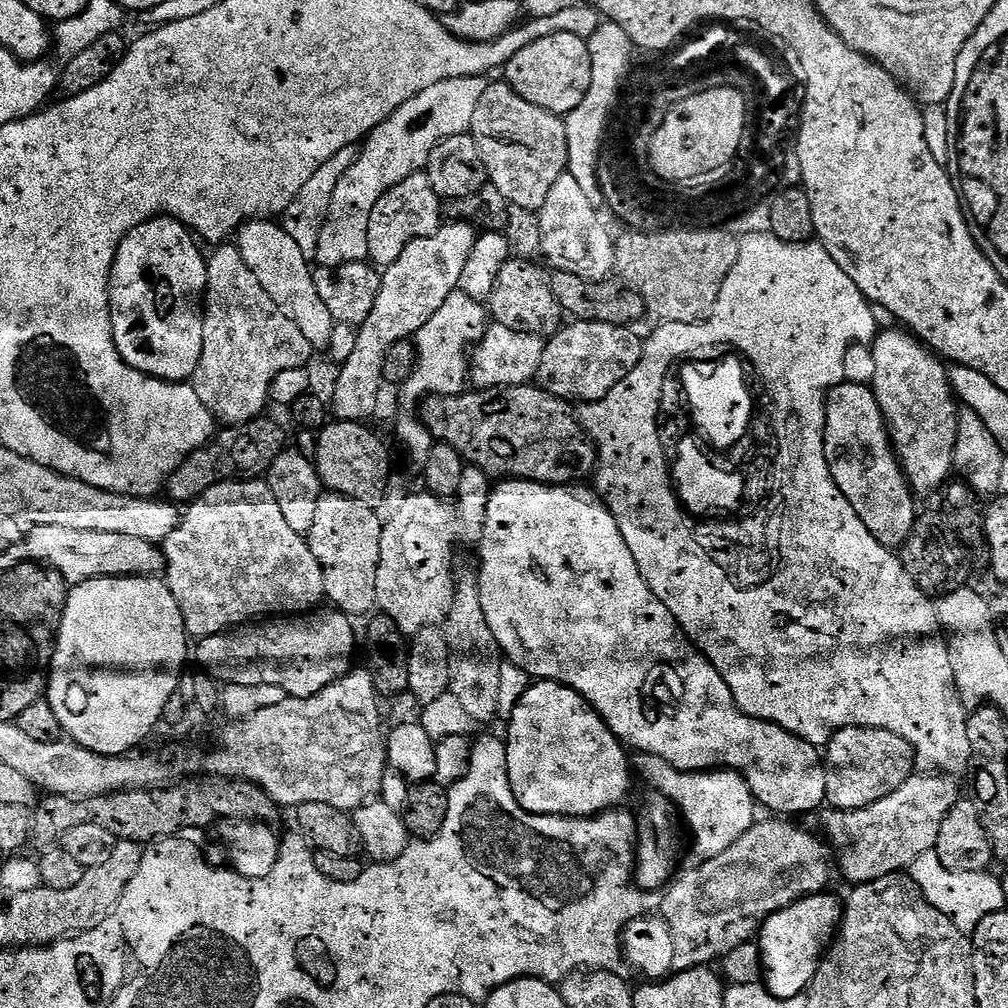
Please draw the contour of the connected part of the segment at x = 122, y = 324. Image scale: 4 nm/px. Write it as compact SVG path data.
M157 216L155 220L142 222L130 234L124 236L124 240L118 246L116 257L112 263L112 273L108 283L108 305L110 306L110 318L112 319L112 333L118 354L134 370L143 372L145 376L153 376L156 380L165 382L188 382L198 370L198 362L202 358L202 342L204 341L204 292L208 289L208 262L205 253L200 253L197 237L179 220L173 220L170 216Z

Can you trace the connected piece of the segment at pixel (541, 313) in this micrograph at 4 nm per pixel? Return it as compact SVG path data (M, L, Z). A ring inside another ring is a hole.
M509 258L502 266L498 279L494 281L494 294L486 302L487 311L495 323L515 332L525 332L531 336L551 338L560 331L566 320L564 308L558 302L552 288L549 273L543 272L532 260Z

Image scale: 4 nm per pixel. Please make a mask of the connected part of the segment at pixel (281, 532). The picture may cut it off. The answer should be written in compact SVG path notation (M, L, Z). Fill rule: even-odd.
M229 478L221 484L215 484L205 490L197 500L192 501L183 509L180 525L162 542L164 563L166 565L166 583L174 594L174 602L178 602L178 610L182 610L182 622L186 626L189 637L199 642L210 638L219 632L227 632L229 628L236 628L240 624L247 624L257 618L275 618L281 614L303 614L315 609L319 600L325 599L324 568L314 558L307 539L285 521L281 507L274 492L264 478Z

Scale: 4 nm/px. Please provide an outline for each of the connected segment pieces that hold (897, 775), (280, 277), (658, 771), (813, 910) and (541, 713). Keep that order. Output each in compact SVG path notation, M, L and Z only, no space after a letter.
M850 726L838 730L822 752L826 770L826 801L833 809L853 812L894 794L917 771L914 750L906 738L881 728Z
M272 218L249 220L240 225L234 243L240 250L240 257L250 266L250 270L254 270L254 278L262 282L262 290L266 290L282 314L289 316L294 326L306 334L306 342L310 342L313 349L327 349L336 320L326 307L326 302L322 302L318 295L318 286L314 286L314 268L309 257L304 256L300 247L294 243L294 238L286 234L283 223Z
M641 755L638 772L653 784L655 791L671 802L684 815L696 845L692 852L697 861L703 862L722 854L722 850L734 846L736 839L757 823L758 805L750 786L741 780L737 772L709 770L706 772L680 772L657 756Z
M827 891L817 892L814 896L803 896L798 902L778 910L764 924L758 933L760 957L764 963L762 983L770 994L785 1000L807 993L808 983L814 978L826 949L831 945L839 927L844 919L844 904L828 896Z
M553 680L529 683L506 728L510 786L525 812L534 816L599 816L621 805L618 803L632 788L634 768L628 765L625 745L573 688Z

